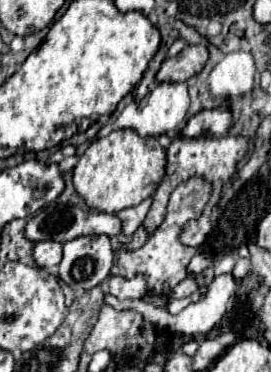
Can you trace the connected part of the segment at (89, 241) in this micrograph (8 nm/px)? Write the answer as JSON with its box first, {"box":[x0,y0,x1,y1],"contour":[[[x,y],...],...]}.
{"box":[59,236,115,290],"contour":[[[83,236],[63,244],[59,278],[73,290],[91,290],[103,284],[115,266],[111,238]]]}

